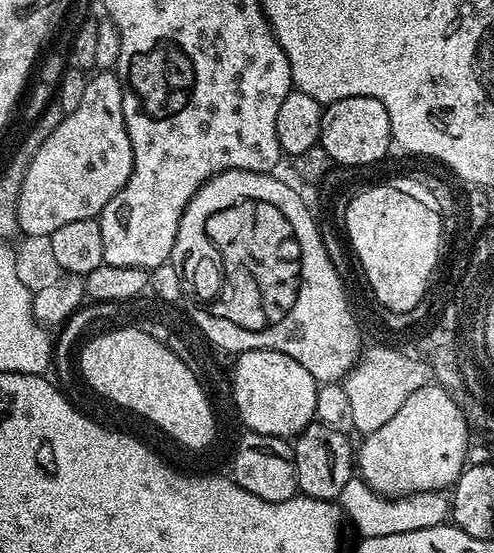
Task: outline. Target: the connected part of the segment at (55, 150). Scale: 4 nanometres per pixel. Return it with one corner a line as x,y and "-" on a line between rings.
113,71
96,75
86,80
79,107
64,114
62,122
35,152
23,175
17,228
24,236
50,237
59,227
75,219
97,217
131,175
133,152
123,119
121,80

